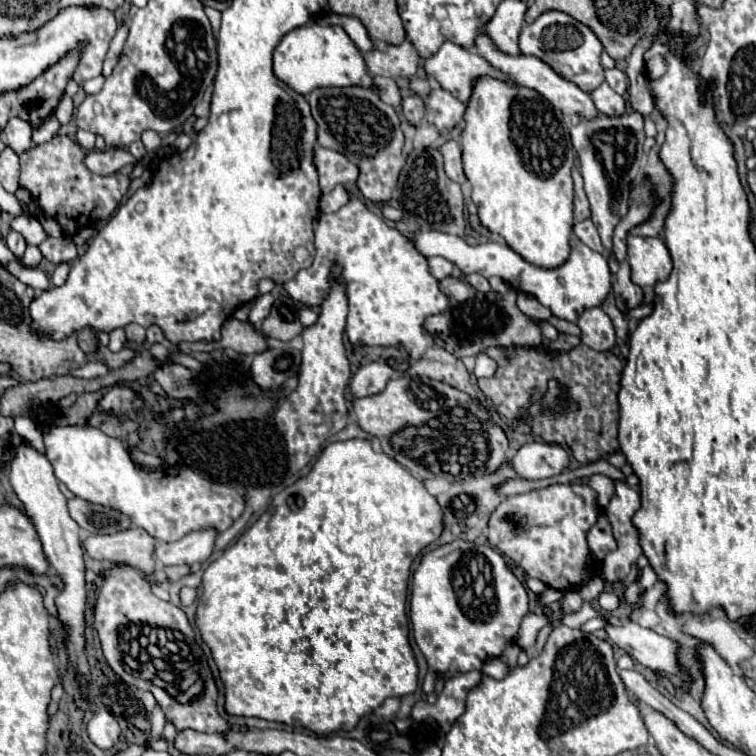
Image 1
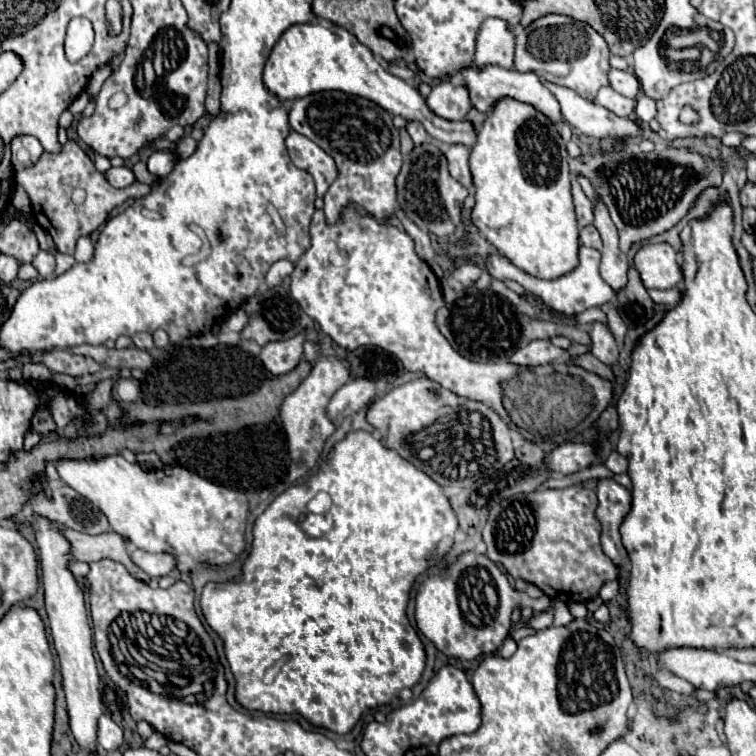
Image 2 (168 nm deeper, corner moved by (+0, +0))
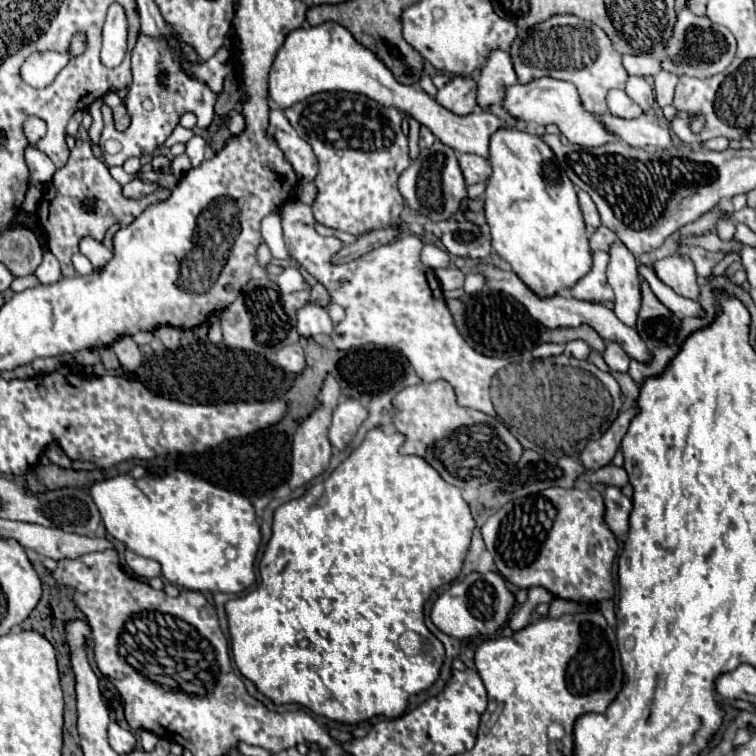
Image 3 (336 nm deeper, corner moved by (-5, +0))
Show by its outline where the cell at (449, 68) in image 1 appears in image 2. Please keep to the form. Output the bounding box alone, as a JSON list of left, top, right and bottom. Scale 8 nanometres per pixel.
[462,65,562,123]

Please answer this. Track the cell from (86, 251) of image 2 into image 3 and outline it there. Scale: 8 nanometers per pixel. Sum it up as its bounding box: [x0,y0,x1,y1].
[79,237,113,267]

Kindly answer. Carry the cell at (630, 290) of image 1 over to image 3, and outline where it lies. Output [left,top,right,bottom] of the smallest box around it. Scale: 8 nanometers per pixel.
[635,279,679,349]

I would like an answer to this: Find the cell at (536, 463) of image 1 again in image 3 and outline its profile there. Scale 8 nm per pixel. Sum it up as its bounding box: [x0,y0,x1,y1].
[579,409,637,471]

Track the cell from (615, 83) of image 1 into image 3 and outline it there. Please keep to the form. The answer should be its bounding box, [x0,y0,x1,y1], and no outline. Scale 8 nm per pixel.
[625,77,655,111]

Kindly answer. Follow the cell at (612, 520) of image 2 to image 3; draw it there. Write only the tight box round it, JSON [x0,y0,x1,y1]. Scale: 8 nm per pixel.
[603,485,633,537]

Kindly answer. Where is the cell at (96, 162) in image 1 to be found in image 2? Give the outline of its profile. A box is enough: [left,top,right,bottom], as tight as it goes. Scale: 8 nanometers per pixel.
[106,167,136,189]

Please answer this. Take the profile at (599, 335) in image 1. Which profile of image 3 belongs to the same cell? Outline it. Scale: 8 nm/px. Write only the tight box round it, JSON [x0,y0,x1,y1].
[603,341,629,371]

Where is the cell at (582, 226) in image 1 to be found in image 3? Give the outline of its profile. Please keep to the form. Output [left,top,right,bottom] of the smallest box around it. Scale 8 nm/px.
[589,225,617,251]

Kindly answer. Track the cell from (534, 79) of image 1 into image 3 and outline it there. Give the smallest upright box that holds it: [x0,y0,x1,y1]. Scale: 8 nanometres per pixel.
[597,113,671,149]

